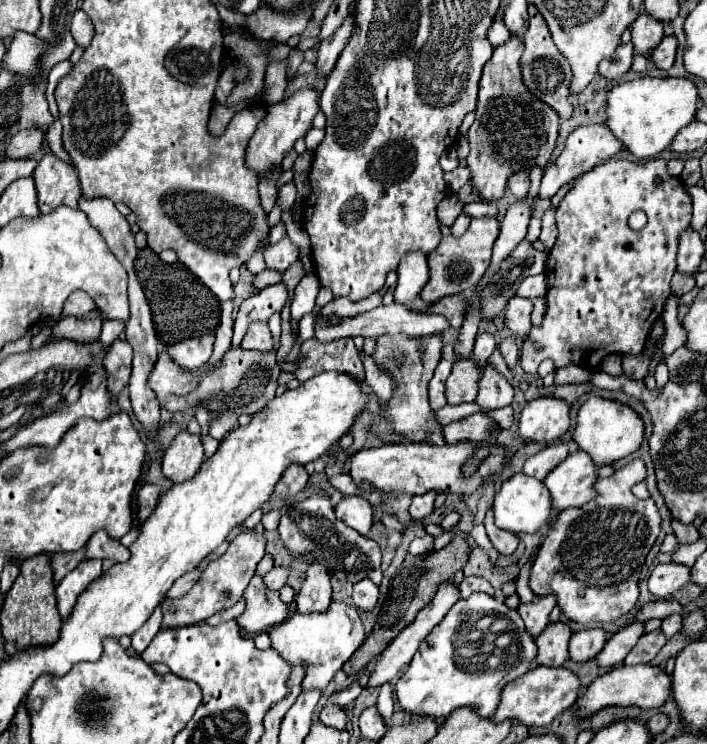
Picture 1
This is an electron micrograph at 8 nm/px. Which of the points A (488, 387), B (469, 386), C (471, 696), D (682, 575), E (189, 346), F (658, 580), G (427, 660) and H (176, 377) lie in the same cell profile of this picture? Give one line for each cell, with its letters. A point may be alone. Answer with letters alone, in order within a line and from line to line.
A
B
C G
D F
E
H

